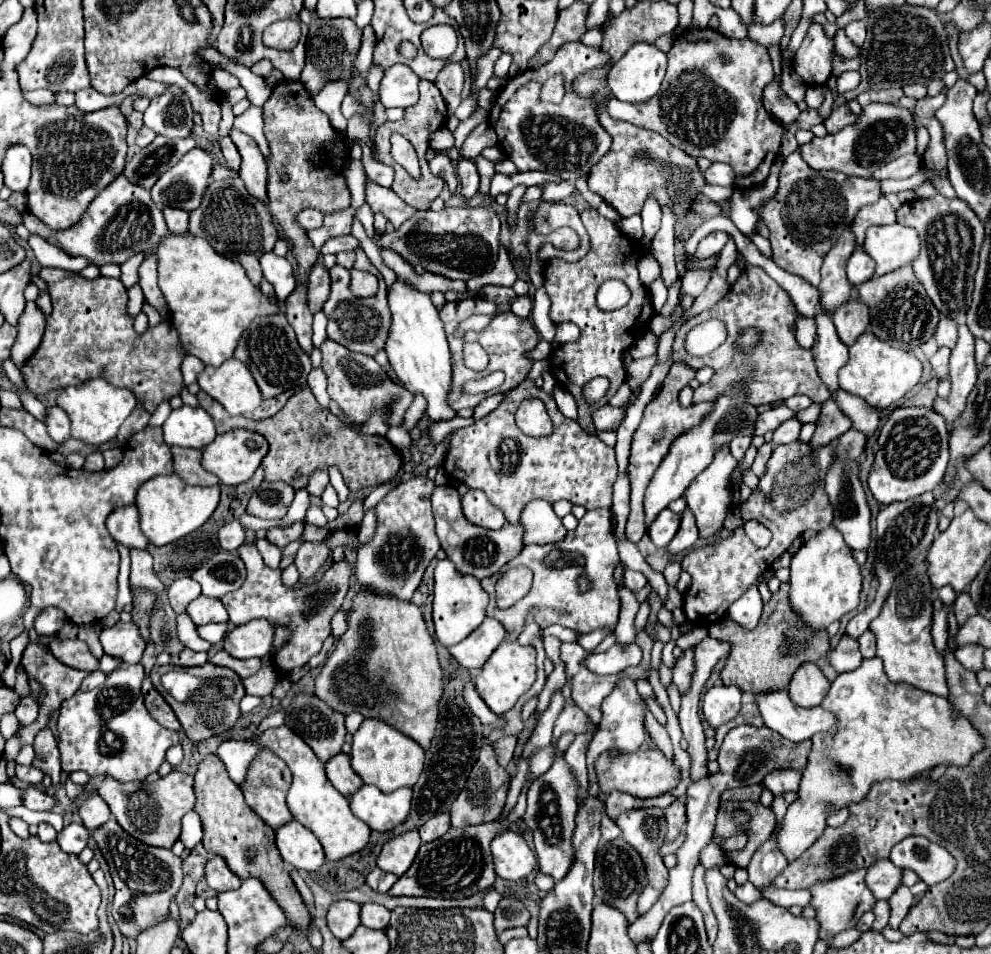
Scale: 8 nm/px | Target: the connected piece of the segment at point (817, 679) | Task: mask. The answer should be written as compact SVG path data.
M815 663L799 667L789 683L789 697L799 707L817 707L829 691L829 681Z

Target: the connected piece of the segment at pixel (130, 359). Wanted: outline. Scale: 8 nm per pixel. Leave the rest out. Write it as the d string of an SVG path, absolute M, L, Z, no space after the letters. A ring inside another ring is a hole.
M43 267L39 273L49 285L53 313L47 319L43 341L35 355L21 369L27 387L43 397L53 389L79 385L89 379L105 379L115 387L125 387L153 413L163 399L181 393L183 377L179 373L183 347L177 331L169 323L147 329L143 335L133 331L133 319L127 315L127 289L119 279L97 277L87 281L71 271Z

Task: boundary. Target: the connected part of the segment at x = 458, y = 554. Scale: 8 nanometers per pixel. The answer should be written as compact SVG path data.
M449 485L435 487L431 501L433 501L433 513L435 513L435 521L437 521L437 535L439 535L441 547L445 549L447 559L453 561L457 571L475 575L477 579L485 579L485 577L501 571L501 567L507 561L511 561L515 557L515 553L519 553L523 549L523 527L519 523L517 525L507 523L503 529L491 531L491 529L483 529L483 527L467 521L467 517L463 515L463 509L461 509L461 497L455 487L449 487Z

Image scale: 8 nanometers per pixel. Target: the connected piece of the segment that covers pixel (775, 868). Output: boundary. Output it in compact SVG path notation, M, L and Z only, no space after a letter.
M775 831L771 837L757 849L757 853L751 857L747 871L749 871L749 881L755 887L769 887L771 881L787 867L787 857L779 853L775 845Z

